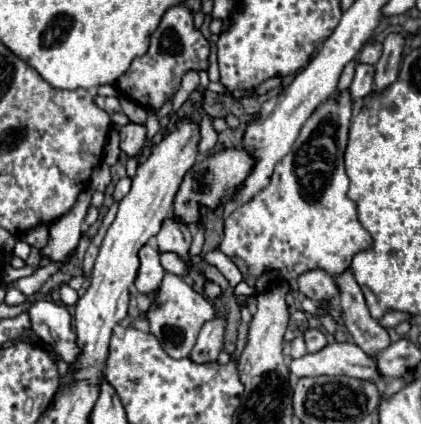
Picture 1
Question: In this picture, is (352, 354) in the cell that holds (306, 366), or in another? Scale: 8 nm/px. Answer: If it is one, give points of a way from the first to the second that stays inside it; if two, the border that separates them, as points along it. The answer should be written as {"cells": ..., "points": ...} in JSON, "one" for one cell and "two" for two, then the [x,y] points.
{"cells":"one","points":[[327,364]]}

